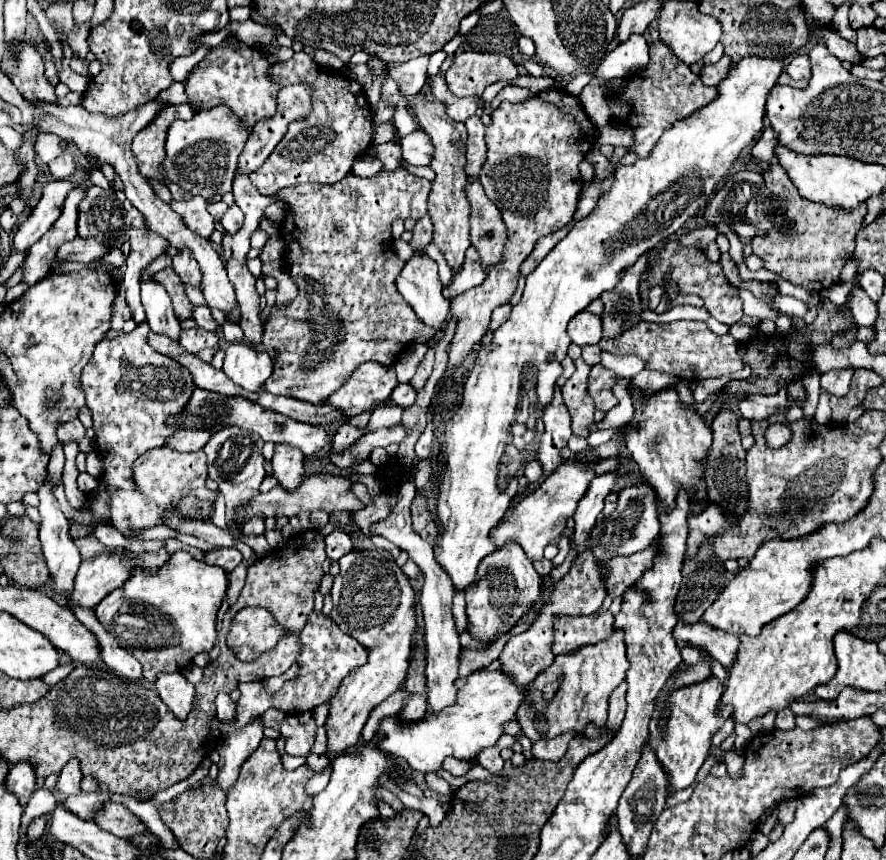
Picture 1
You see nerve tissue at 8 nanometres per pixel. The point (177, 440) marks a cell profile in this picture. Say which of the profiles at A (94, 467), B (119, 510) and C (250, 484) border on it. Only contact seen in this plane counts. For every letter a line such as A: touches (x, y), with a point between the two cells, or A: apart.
A: apart
B: touches (169, 436)
C: touches (207, 441)

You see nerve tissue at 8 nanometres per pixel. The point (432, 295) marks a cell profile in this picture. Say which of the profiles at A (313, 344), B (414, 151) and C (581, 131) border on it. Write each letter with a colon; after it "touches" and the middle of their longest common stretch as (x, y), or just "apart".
A: touches (409, 304)
B: apart
C: touches (449, 308)

